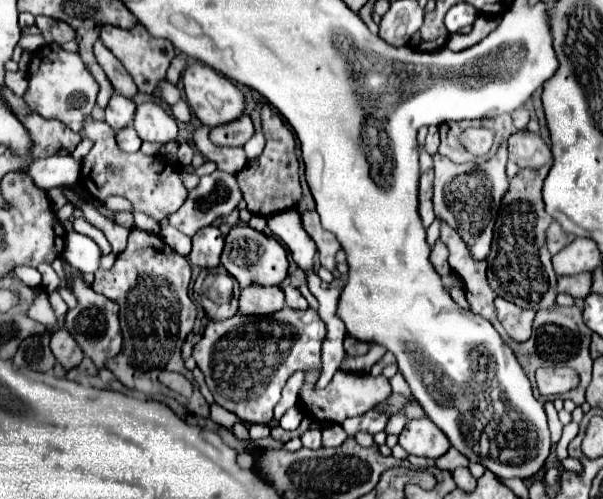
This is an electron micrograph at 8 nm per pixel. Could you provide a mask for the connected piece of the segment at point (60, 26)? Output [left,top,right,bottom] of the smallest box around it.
[35,17,75,43]

